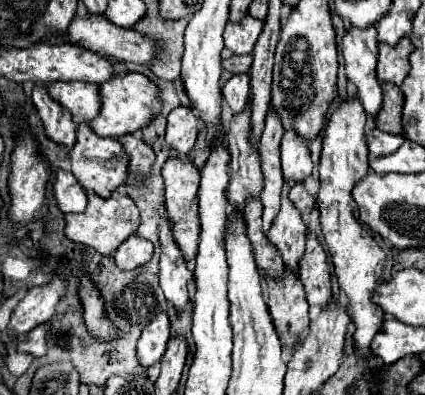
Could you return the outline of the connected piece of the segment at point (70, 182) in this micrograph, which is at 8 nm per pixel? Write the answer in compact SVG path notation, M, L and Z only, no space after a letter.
M54 173L54 197L62 213L80 213L86 207L86 191L80 187L72 173Z

